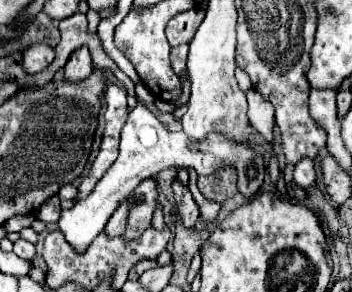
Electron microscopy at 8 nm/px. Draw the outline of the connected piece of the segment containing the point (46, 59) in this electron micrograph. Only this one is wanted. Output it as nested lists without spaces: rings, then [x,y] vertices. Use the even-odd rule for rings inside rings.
[[[34,44],[30,46],[22,56],[22,68],[26,74],[38,74],[44,68],[48,68],[54,60],[54,48],[46,44]]]

